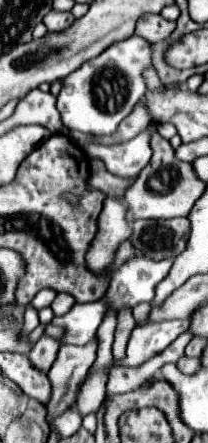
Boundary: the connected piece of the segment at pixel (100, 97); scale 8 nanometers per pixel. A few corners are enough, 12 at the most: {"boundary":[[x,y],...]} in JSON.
{"boundary":[[137,35],[63,79],[63,125],[115,133],[147,91]]}

